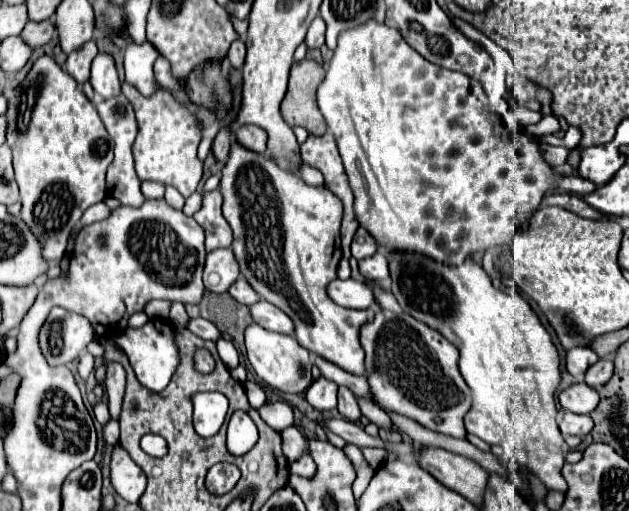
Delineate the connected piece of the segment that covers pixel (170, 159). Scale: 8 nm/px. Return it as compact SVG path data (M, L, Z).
M125 81L123 95L131 101L137 123L139 123L139 133L133 143L137 177L145 181L157 181L163 185L171 185L183 197L193 195L203 175L203 161L197 157L197 145L203 137L201 123L195 119L195 115L185 105L177 103L175 97L165 87L159 87L153 95L145 97L133 85Z

